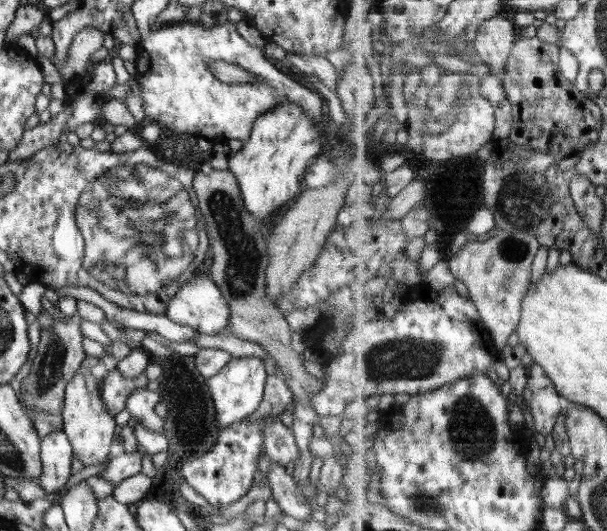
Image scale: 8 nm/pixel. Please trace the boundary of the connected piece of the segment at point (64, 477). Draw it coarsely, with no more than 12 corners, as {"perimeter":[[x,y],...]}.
{"perimeter":[[64,430],[40,440],[38,484],[63,496],[74,452]]}

